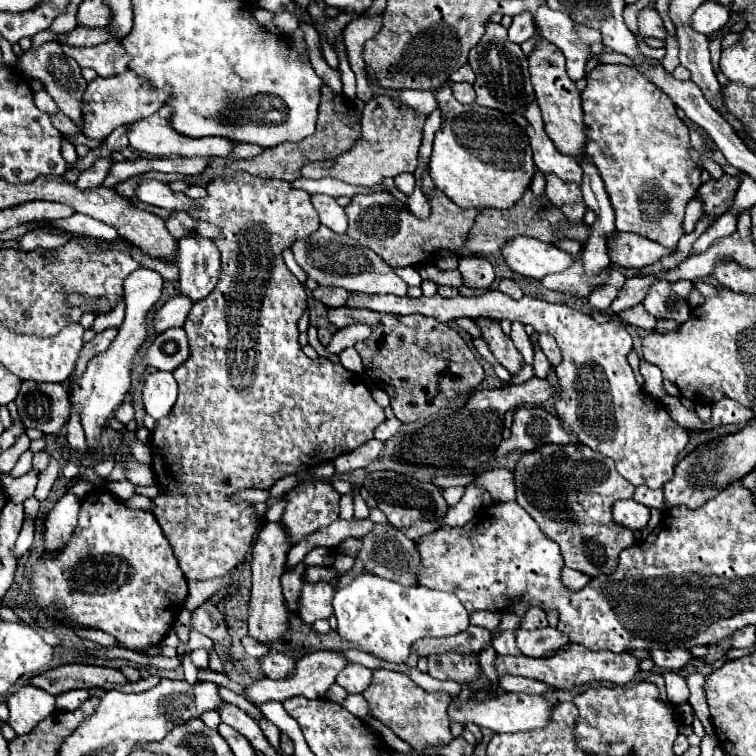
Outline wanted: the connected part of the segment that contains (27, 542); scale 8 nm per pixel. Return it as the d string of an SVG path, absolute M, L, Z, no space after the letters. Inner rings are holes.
M25 516L21 532L12 549L12 554L16 559L20 558L31 548L34 540L35 522L35 518Z

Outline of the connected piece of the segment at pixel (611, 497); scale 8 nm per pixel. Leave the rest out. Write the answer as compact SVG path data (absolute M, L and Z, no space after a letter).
M545 444L533 452L525 452L515 466L515 484L517 484L517 502L527 510L527 514L539 524L541 532L559 544L565 566L579 570L591 578L599 574L611 574L619 564L621 550L635 544L633 530L619 526L611 518L611 506L615 500L631 498L633 484L629 484L615 468L615 462L589 446L581 444Z

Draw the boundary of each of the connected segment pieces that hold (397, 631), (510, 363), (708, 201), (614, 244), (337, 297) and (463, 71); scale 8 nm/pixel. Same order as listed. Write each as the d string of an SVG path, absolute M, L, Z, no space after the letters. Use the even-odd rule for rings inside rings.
M357 576L345 588L339 588L333 598L339 636L391 664L407 664L409 648L425 636L453 636L469 626L469 614L463 604L449 592L429 590L425 586L401 586L379 576Z
M479 318L479 326L483 332L483 338L487 340L487 344L489 344L491 352L495 354L495 358L499 360L499 364L505 366L511 376L515 376L523 368L523 358L517 352L517 348L513 346L511 338L501 332L501 326L497 320Z
M723 176L721 180L709 180L697 190L697 196L705 204L705 212L711 216L721 216L729 210L735 198L735 190L739 186L739 178L735 176Z
M615 232L609 238L607 248L609 248L609 258L613 266L635 268L635 270L657 262L661 256L671 254L671 250L663 248L661 244L631 232Z
M317 286L315 290L311 290L311 296L319 302L323 302L329 308L337 308L343 306L345 300L349 298L349 290L345 288L327 288L327 286Z
M465 64L465 66L461 66L457 72L453 72L451 74L451 82L475 82L475 74L473 74L473 70L471 70L471 66L469 64Z

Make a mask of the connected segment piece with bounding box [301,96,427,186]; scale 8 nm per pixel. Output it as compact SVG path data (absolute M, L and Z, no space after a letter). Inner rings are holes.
M373 96L363 110L361 118L361 138L341 154L335 162L311 162L303 166L301 174L305 178L337 178L347 184L361 184L361 186L373 186L381 184L383 178L395 178L403 172L413 172L417 168L417 154L423 140L423 124L427 116L425 114L413 114L409 106L401 106L395 98L389 96Z

